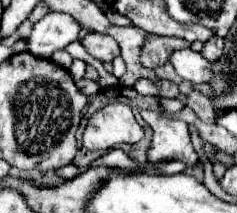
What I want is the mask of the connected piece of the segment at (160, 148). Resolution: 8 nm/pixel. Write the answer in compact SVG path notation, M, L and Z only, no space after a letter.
M144 110L142 118L152 126L152 142L148 148L148 162L180 160L184 164L196 164L198 154L190 142L188 124L182 120L166 118L162 112Z

